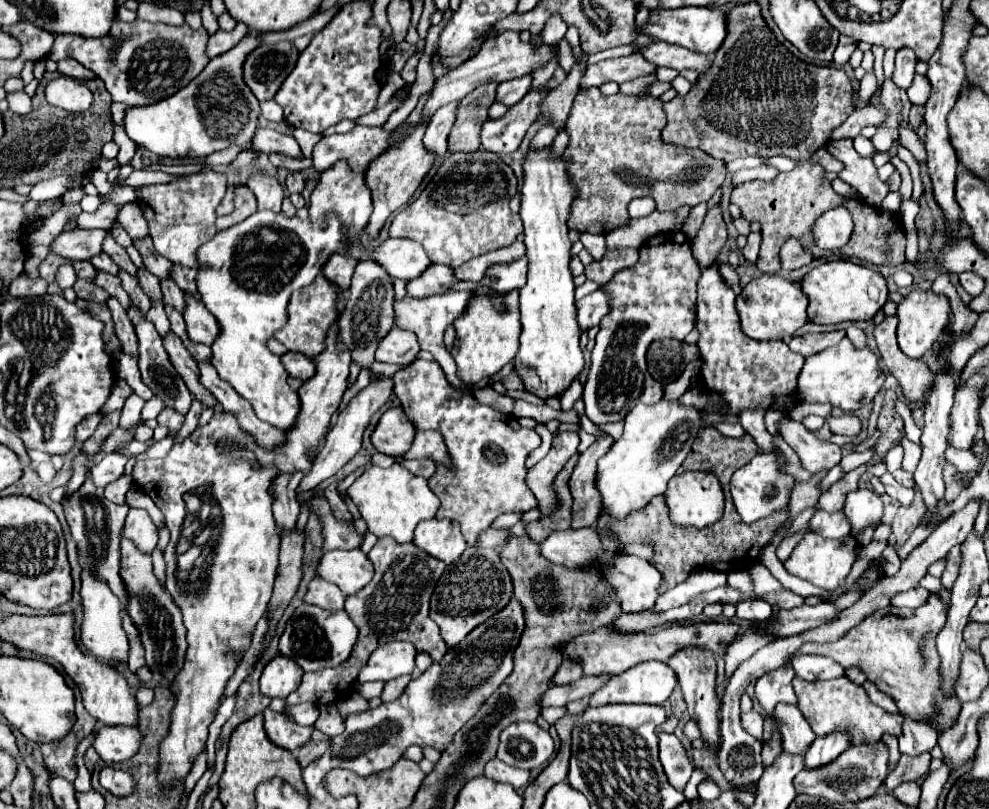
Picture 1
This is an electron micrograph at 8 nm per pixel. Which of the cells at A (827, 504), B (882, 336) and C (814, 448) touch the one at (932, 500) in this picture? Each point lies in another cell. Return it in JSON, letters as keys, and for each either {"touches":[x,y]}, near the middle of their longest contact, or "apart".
{"A":"apart","B":{"touches":[929,388]},"C":"apart"}

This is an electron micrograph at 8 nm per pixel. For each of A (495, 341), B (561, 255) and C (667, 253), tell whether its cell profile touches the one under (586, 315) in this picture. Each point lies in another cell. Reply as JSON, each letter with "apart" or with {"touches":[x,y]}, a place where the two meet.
{"A":"apart","B":{"touches":[575,317]},"C":{"touches":[608,303]}}

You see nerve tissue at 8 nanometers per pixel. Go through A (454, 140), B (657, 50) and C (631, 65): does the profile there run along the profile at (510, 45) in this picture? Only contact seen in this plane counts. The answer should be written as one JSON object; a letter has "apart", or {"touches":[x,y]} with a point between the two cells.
{"A":{"touches":[476,88]},"B":"apart","C":"apart"}

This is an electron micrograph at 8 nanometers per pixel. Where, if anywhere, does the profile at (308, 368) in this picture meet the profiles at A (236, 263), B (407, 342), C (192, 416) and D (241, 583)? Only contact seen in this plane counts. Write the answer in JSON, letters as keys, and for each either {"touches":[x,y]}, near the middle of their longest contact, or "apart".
{"A":{"touches":[284,366]},"B":"apart","C":"apart","D":{"touches":[315,369]}}

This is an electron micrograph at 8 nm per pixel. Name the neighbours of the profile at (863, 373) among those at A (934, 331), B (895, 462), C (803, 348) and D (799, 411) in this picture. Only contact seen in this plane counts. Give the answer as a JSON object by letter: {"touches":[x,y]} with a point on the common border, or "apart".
{"A":"apart","B":"apart","C":{"touches":[826,348]},"D":{"touches":[817,402]}}

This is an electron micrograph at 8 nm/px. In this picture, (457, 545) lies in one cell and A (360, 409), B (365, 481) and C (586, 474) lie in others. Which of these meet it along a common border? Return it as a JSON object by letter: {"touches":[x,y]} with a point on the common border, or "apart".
{"A":"apart","B":{"touches":[417,525]},"C":"apart"}

